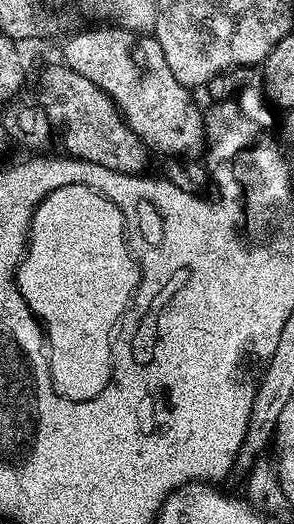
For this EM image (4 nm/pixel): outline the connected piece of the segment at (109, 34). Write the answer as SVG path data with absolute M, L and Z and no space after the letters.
M105 26L97 32L79 32L63 48L62 63L71 71L85 78L93 87L99 89L110 103L119 110L125 123L137 134L152 153L160 152L163 158L195 158L205 148L205 116L195 105L192 89L187 88L169 70L165 54L155 41L154 35L130 32L118 26Z

